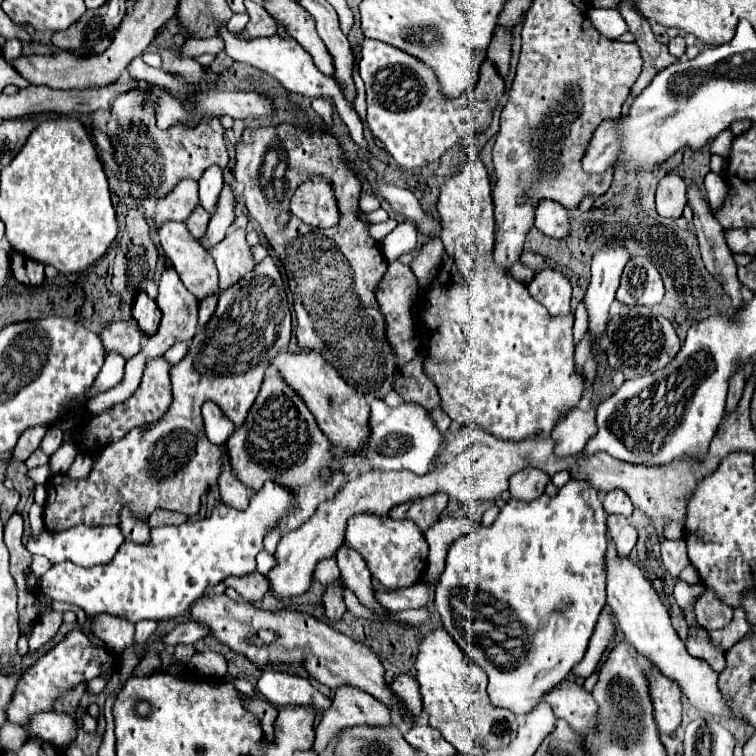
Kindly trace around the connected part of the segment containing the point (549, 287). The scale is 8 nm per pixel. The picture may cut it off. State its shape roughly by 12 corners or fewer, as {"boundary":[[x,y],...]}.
{"boundary":[[540,269],[528,291],[550,311],[570,313],[572,285],[564,273]]}

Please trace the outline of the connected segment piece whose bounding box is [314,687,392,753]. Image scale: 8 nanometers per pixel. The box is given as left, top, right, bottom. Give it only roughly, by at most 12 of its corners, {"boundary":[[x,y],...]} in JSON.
{"boundary":[[356,687],[336,689],[316,727],[322,753],[346,727],[390,725],[388,707]]}

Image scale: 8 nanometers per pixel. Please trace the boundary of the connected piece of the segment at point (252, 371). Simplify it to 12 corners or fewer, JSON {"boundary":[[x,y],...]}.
{"boundary":[[272,257],[220,295],[172,367],[162,421],[46,481],[44,525],[196,515],[240,427],[290,309]]}

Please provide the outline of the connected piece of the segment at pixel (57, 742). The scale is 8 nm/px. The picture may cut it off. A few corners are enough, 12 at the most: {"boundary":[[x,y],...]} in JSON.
{"boundary":[[68,713],[34,715],[24,729],[58,749],[74,743]]}

